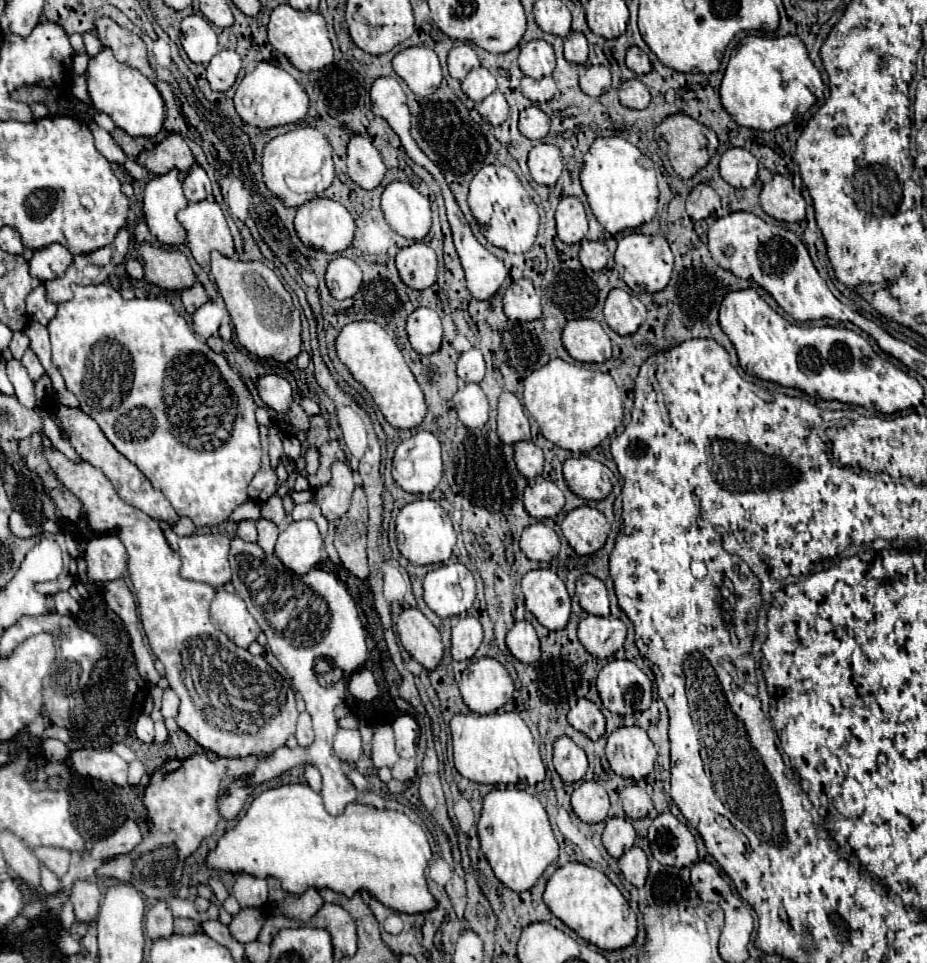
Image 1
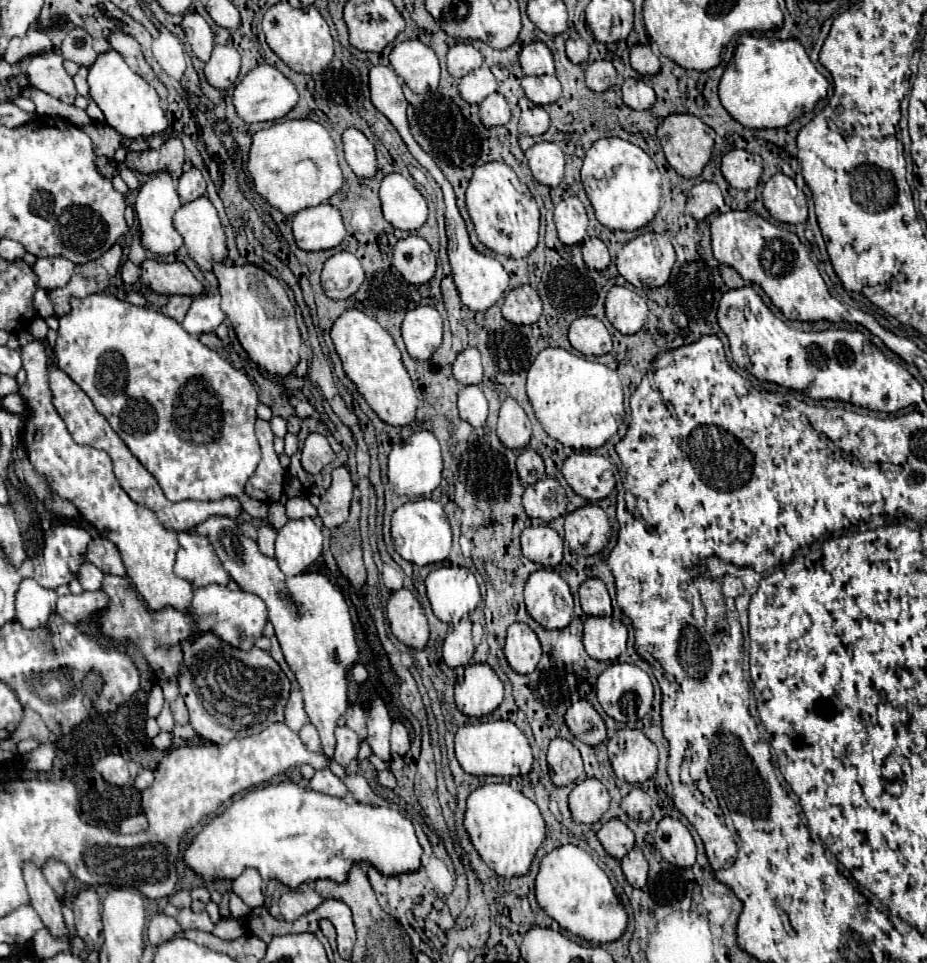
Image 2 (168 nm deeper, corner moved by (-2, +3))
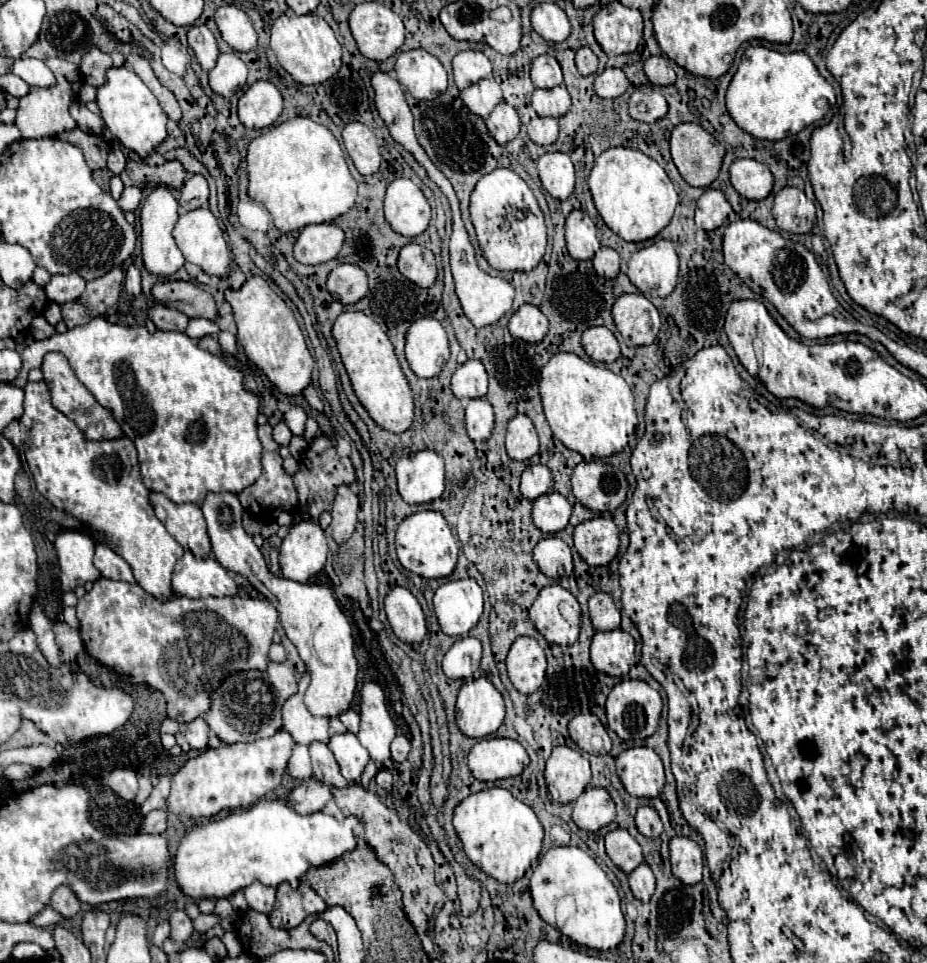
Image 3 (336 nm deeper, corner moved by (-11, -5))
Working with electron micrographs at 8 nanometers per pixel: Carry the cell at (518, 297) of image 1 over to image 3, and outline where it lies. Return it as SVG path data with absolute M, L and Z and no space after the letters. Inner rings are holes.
M526 303L510 317L508 329L516 339L522 339L526 343L538 343L548 333L548 319L538 307Z

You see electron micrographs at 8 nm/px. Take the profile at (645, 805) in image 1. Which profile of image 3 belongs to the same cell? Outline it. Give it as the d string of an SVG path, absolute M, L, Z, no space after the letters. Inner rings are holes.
M648 805L637 810L635 824L638 831L650 839L656 839L664 831L663 823L656 813L656 809L648 807Z

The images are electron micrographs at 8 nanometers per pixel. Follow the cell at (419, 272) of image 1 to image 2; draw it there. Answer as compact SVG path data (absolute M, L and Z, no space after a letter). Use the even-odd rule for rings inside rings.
M417 235L397 241L393 251L393 265L413 285L427 283L437 269L437 259L429 243Z

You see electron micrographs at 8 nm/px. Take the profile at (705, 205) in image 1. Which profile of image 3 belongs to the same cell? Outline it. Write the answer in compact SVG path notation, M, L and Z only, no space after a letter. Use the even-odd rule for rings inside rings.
M706 189L696 205L696 225L704 231L718 229L732 215L732 207L724 193L718 189Z

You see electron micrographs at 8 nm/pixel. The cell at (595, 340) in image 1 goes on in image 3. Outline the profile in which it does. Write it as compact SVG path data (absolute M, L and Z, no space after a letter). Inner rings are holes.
M590 327L582 333L582 347L592 361L614 363L620 357L620 345L606 327Z

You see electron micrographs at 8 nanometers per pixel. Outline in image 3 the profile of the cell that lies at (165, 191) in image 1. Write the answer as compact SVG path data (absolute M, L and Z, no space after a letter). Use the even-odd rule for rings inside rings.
M156 187L148 195L148 199L142 203L142 211L140 211L142 261L144 261L146 271L152 275L170 277L184 265L184 255L172 237L172 227L176 221L178 221L178 201L176 201L174 193L168 187Z

